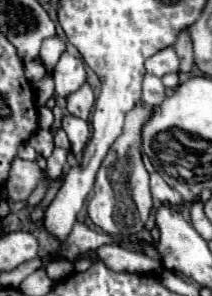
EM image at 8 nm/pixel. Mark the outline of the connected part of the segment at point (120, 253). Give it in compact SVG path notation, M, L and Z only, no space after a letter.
M101 246L97 248L95 256L103 260L111 270L117 272L139 272L139 274L149 274L149 272L159 272L161 264L157 260L151 260L145 254L131 252L123 246Z

